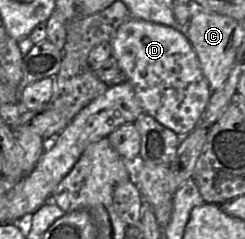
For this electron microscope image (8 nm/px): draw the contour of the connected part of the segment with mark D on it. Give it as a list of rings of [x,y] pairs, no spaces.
[[[132,16],[117,29],[109,43],[112,56],[132,85],[144,112],[180,137],[190,133],[202,118],[213,91],[186,35],[173,27]]]

